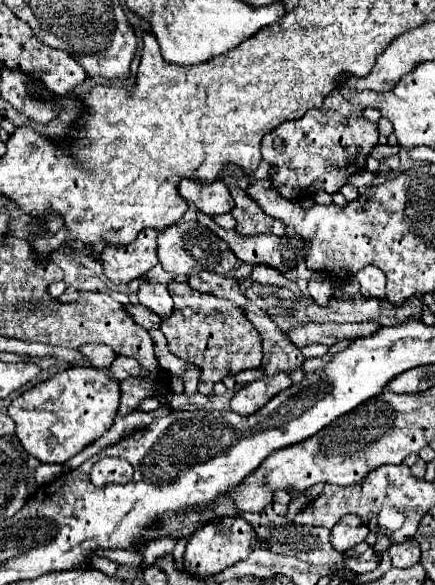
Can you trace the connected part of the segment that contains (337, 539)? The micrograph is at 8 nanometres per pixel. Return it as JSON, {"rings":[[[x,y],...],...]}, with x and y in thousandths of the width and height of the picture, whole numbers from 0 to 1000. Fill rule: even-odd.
{"rings":[[[793,880],[761,908],[766,908],[761,932],[775,942],[798,942],[798,938],[816,935],[821,928],[839,925],[839,918],[848,915],[848,901],[839,894],[830,894],[830,887],[821,880]]]}

